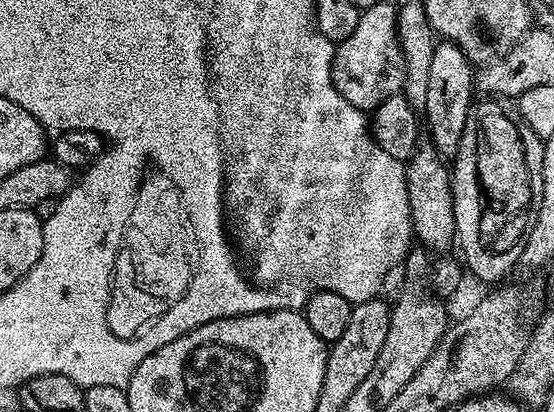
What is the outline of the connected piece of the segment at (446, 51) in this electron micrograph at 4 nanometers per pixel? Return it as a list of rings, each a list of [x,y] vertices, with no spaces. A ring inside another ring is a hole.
[[[441,41],[436,44],[431,53],[431,70],[427,84],[427,105],[423,108],[423,123],[427,128],[427,139],[434,151],[441,154],[441,158],[451,161],[457,156],[459,141],[463,141],[463,129],[467,125],[469,108],[475,102],[475,67],[469,58],[453,43]]]

